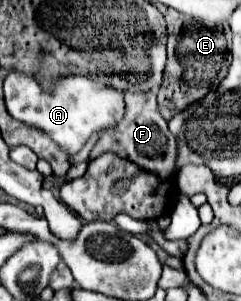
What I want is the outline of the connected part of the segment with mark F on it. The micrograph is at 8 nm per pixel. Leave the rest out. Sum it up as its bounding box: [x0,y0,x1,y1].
[87,91,179,181]

